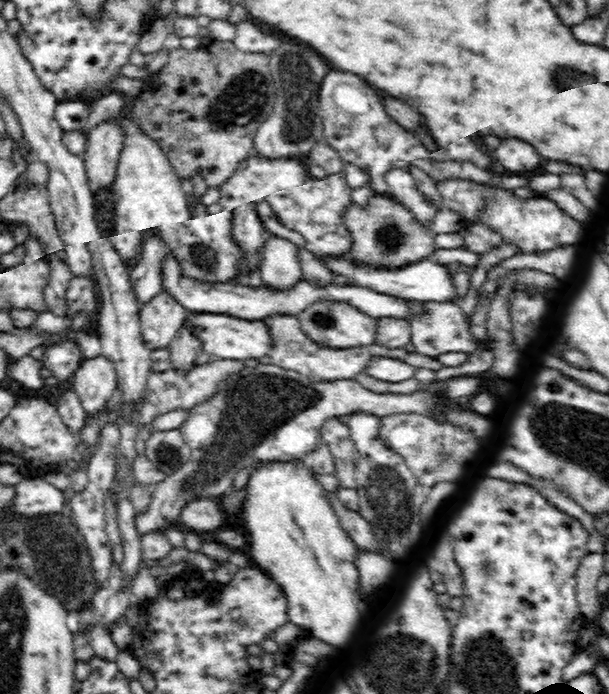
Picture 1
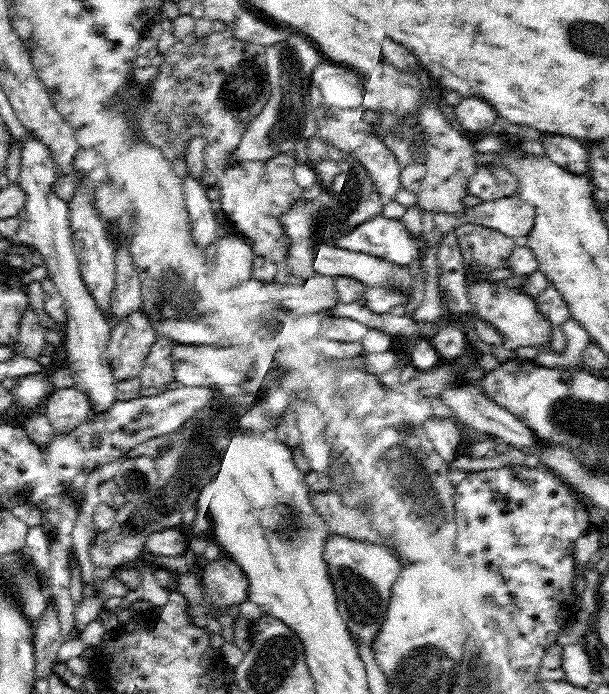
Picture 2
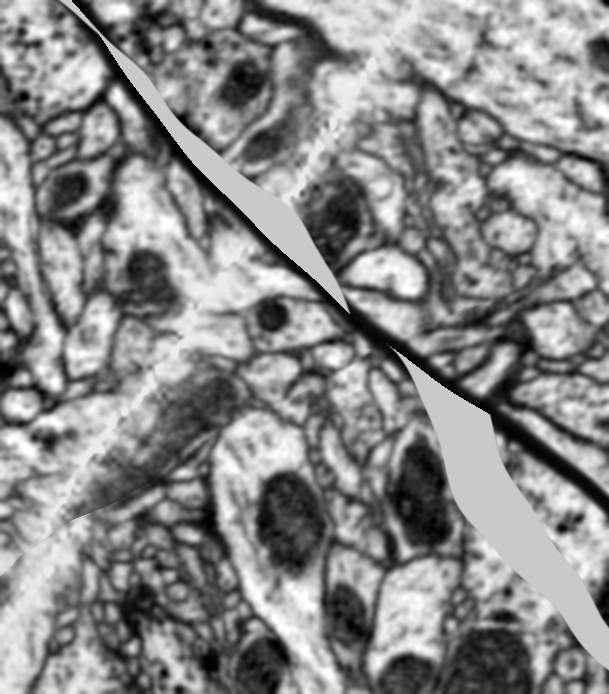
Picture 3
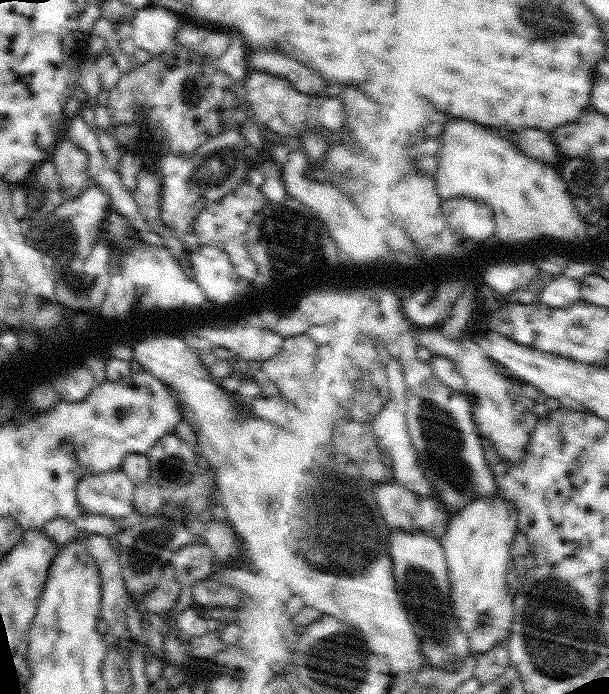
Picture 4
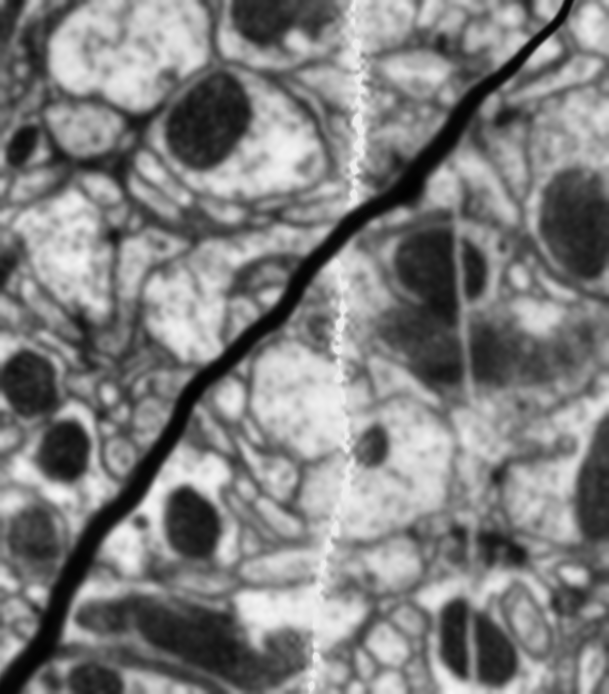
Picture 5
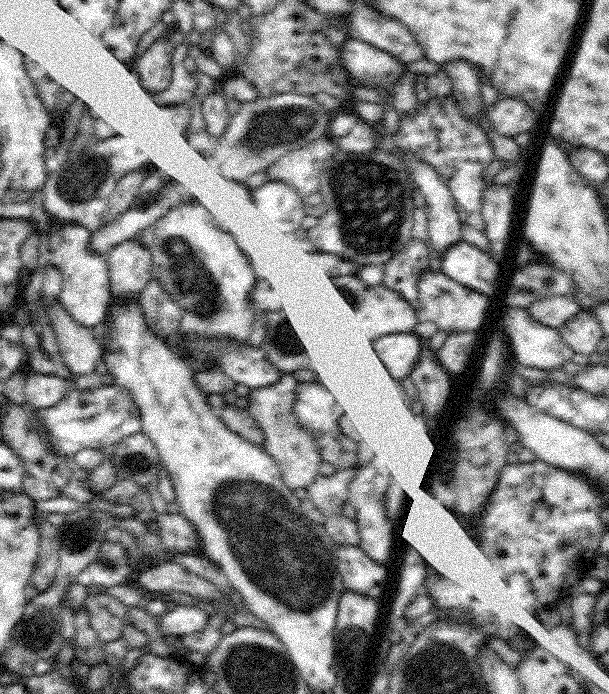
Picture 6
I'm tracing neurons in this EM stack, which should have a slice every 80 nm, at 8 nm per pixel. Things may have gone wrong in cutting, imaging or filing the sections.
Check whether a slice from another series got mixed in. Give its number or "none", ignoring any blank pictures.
5

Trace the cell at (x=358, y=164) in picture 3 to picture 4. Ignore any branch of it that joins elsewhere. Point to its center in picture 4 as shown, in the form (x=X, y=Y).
(x=351, y=232)

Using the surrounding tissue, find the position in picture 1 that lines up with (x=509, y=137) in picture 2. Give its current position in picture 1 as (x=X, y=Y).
(x=552, y=176)

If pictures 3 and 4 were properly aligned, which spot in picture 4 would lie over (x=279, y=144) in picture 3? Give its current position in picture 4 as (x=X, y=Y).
(x=237, y=161)

